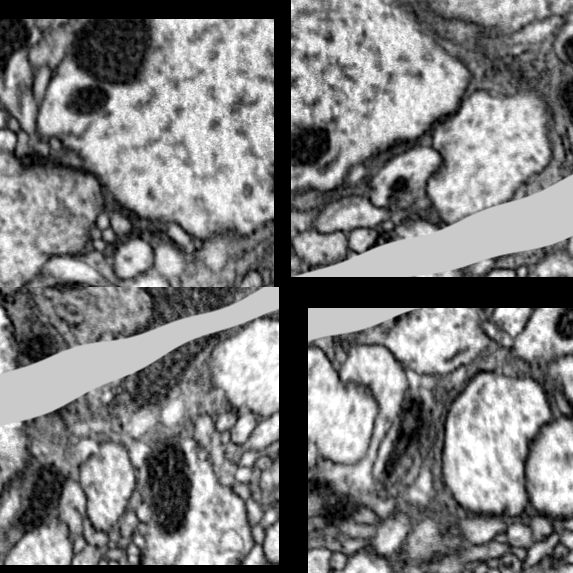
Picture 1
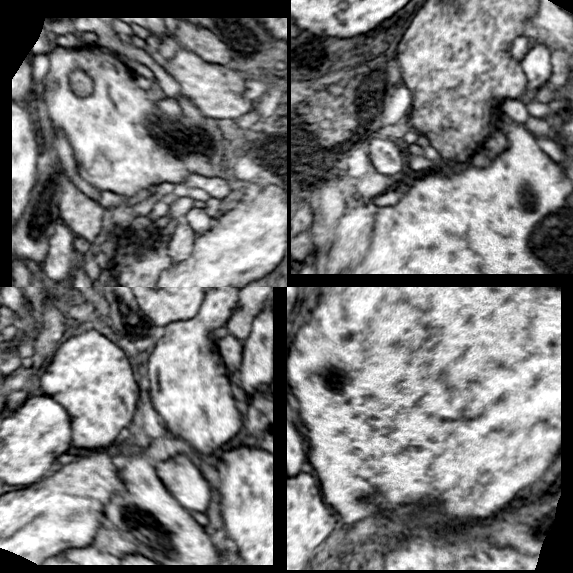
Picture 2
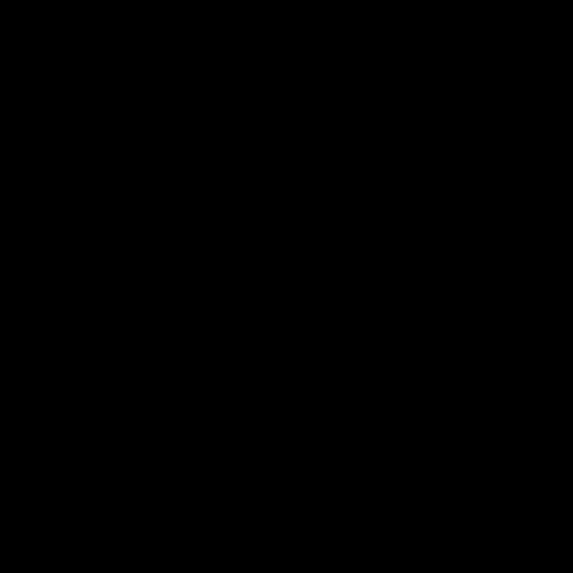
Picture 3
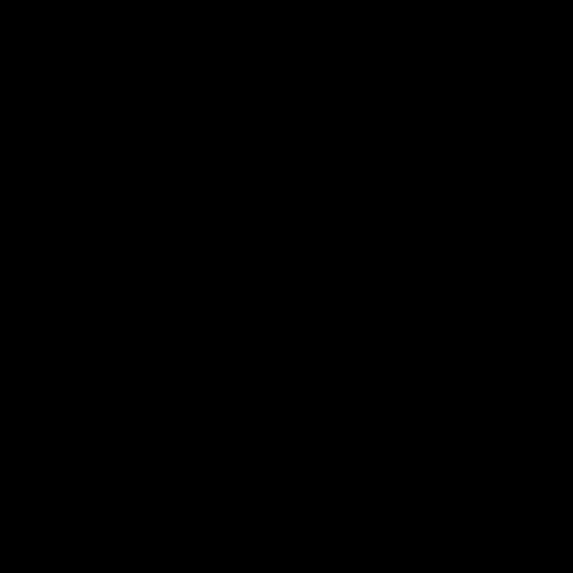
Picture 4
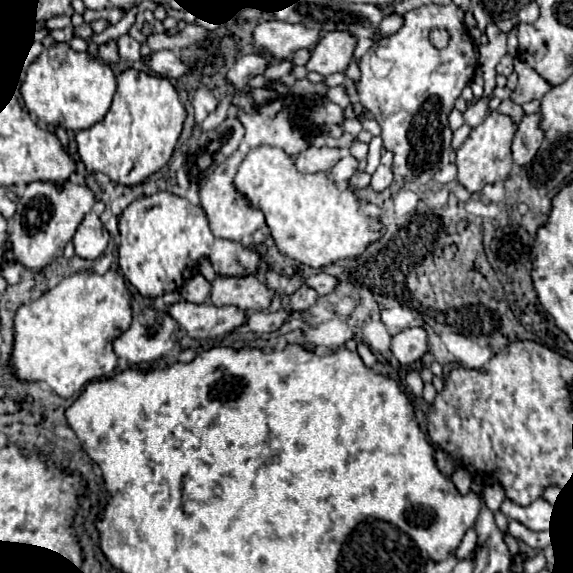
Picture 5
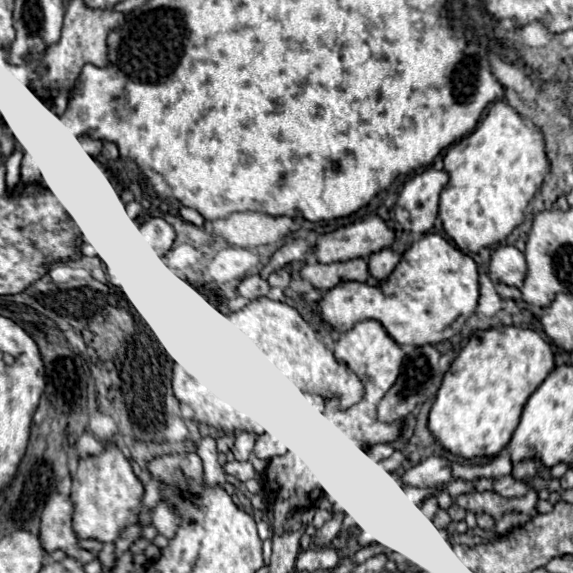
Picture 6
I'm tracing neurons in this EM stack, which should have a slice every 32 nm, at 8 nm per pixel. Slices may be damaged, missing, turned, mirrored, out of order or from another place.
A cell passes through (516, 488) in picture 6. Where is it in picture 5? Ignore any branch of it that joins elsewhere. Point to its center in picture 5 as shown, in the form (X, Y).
(129, 48)

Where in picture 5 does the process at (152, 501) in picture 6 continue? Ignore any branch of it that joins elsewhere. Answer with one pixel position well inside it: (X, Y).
(459, 135)

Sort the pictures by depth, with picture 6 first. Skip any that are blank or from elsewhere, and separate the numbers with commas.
6, 2, 5, 1

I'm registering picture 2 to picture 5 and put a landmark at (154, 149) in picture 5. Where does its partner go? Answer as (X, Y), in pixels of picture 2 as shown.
(113, 369)

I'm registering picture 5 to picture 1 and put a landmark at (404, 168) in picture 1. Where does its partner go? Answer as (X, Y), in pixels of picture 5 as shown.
(145, 347)

